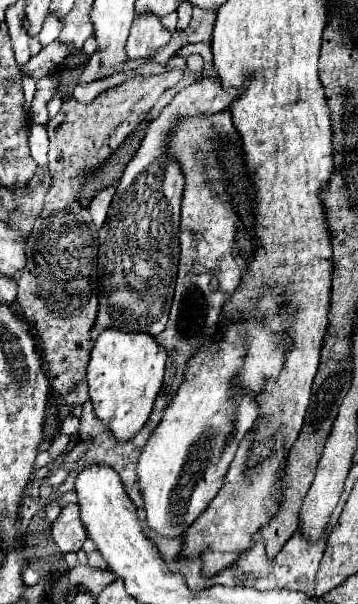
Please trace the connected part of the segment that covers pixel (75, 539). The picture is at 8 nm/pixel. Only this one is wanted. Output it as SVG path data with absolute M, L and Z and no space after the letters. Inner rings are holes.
M68 504L62 514L52 522L52 538L58 548L66 552L78 552L86 540L86 528L82 526L78 504Z

